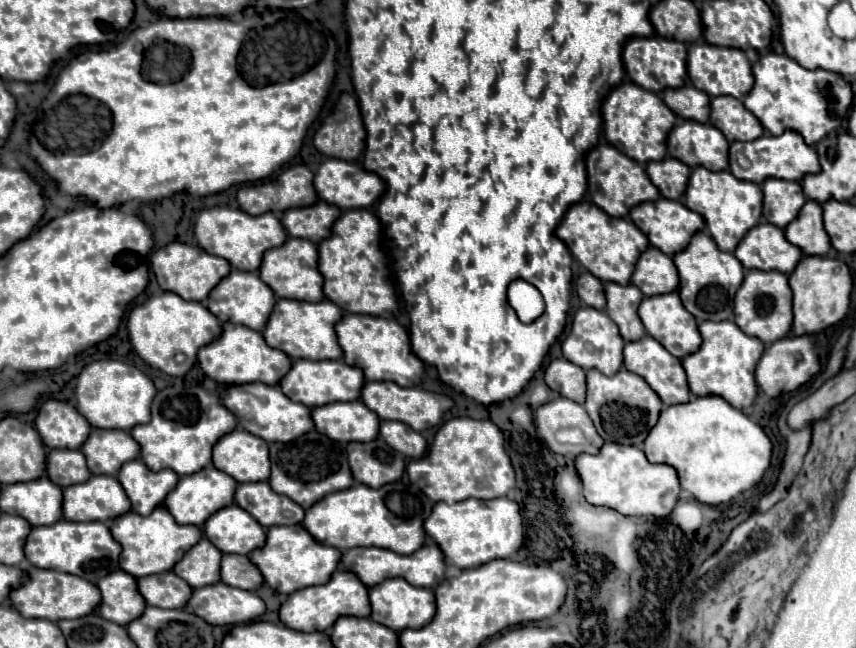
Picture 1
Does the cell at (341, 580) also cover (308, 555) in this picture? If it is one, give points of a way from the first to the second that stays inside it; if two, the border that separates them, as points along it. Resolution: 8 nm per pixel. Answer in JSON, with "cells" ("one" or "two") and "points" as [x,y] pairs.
{"cells":"two","points":[[284,597],[289,596],[294,591],[304,589],[304,587],[326,584],[330,580],[332,573],[339,568]]}

